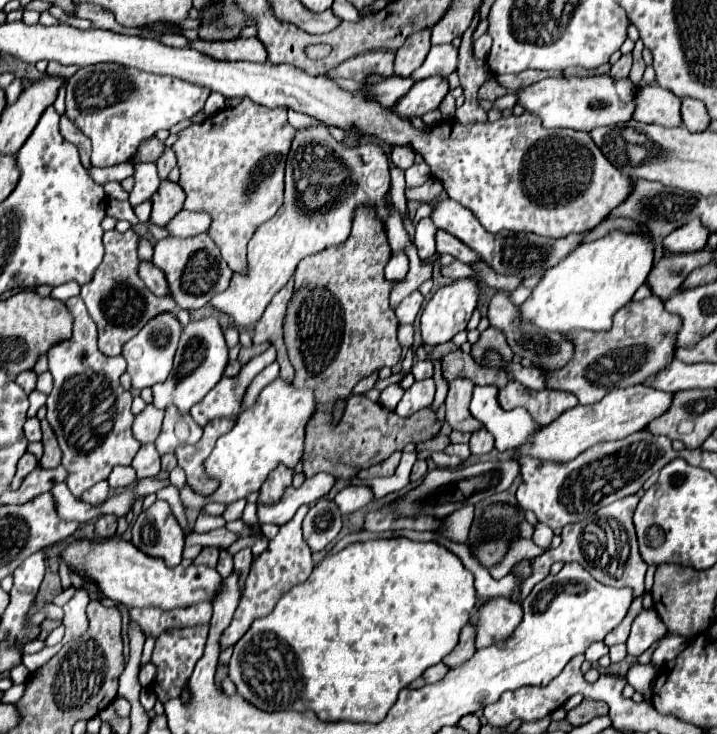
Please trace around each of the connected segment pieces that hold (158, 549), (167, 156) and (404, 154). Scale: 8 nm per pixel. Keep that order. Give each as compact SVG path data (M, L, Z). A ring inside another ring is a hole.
M156 501L146 513L138 515L132 527L132 543L148 557L162 559L166 567L180 565L184 531L170 513L166 501Z
M164 149L164 153L160 155L160 159L156 161L158 165L158 175L160 179L166 179L168 173L176 167L176 155L172 149Z
M392 149L390 159L398 169L408 169L414 165L414 153L410 149Z

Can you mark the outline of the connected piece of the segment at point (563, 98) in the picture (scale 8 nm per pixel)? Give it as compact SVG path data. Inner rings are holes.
M610 75L596 77L554 77L534 83L522 91L518 91L518 103L542 117L544 127L566 127L574 131L590 131L600 125L616 125L632 119L636 109L636 93L642 85L626 79L612 79Z

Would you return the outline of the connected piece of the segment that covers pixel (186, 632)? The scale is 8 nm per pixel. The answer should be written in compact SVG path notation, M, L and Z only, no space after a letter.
M194 625L194 627L174 627L164 631L156 639L156 647L152 651L152 665L156 667L156 677L152 681L152 691L156 693L158 701L164 705L172 697L180 697L184 683L194 671L196 661L204 655L208 639L208 625Z

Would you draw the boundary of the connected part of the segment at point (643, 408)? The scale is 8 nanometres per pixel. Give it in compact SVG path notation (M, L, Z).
M644 385L614 389L612 393L608 393L602 401L598 401L594 405L576 405L576 407L564 411L552 425L542 427L530 445L520 447L516 453L518 453L518 457L534 455L538 459L548 459L548 461L570 461L596 443L624 439L636 431L646 429L650 421L654 421L656 417L664 415L670 409L672 397L674 397L674 393L648 389Z

